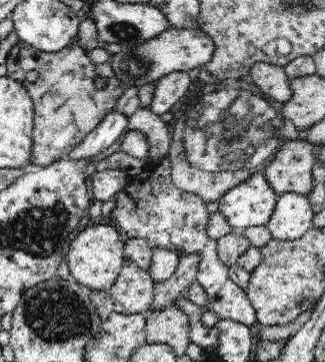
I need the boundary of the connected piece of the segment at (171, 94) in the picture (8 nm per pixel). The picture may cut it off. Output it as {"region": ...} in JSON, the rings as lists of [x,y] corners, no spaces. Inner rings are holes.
{"region":[[[177,71],[164,76],[156,83],[154,97],[150,104],[151,110],[159,116],[171,112],[177,102],[190,91],[191,84],[192,80],[188,73]]]}

